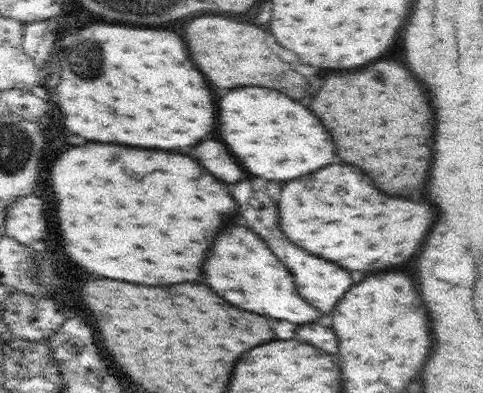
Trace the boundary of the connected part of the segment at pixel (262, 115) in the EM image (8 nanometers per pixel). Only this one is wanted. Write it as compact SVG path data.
M238 88L220 102L220 132L242 164L262 178L296 180L332 164L338 156L334 134L314 114L288 94L272 88Z

